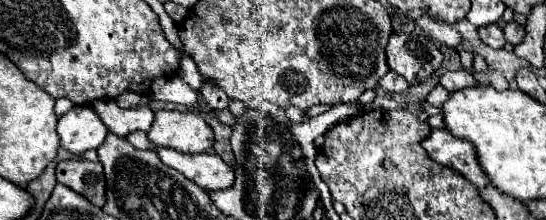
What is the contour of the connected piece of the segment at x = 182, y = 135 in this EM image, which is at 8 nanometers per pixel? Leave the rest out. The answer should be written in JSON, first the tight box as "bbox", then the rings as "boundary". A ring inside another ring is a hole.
{"bbox":[148,110,214,154],"boundary":[[[158,110],[148,130],[148,140],[154,148],[200,154],[212,148],[214,132],[198,112]]]}

